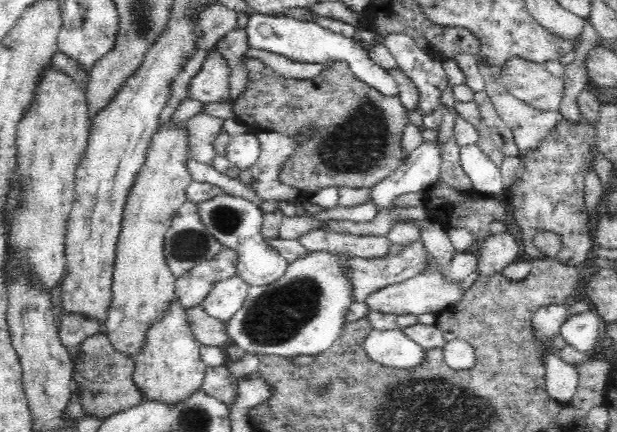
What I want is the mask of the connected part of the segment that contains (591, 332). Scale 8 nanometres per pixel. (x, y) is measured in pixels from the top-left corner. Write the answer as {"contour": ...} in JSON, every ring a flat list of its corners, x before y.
{"contour":[[590,310,569,315,560,333,564,341,578,353,592,353,601,348,600,319]]}

